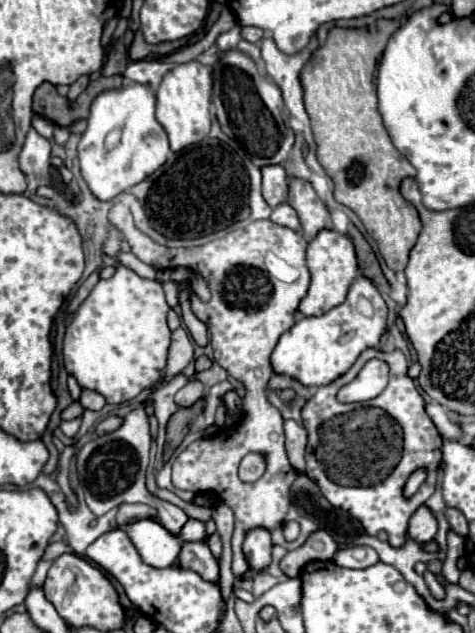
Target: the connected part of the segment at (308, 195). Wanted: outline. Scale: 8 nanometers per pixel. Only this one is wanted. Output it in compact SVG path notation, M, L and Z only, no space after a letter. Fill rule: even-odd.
M290 177L288 185L290 185L288 203L296 209L302 223L302 231L308 237L314 237L318 231L330 227L330 211L320 201L312 185L298 177Z

